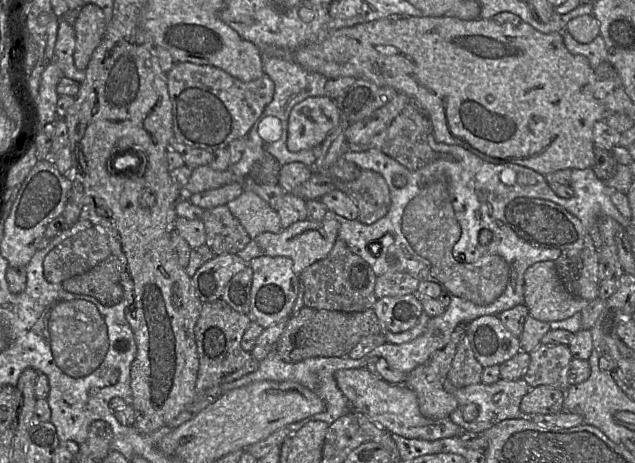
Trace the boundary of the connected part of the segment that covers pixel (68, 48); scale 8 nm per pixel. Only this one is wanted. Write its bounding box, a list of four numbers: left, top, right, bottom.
[53,18,86,83]

